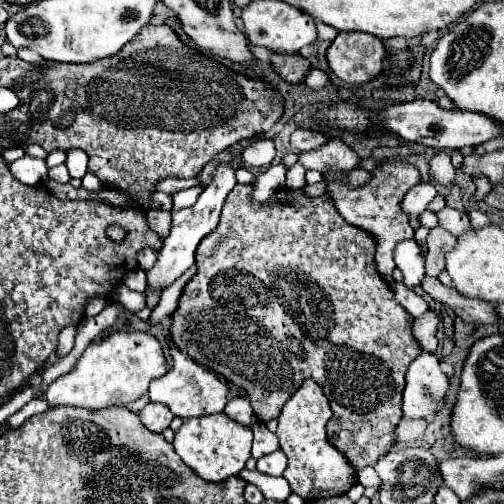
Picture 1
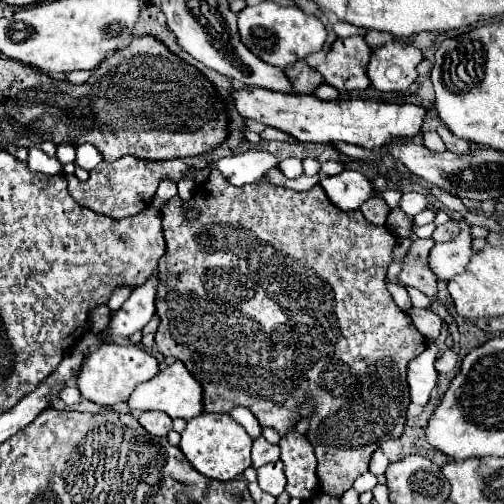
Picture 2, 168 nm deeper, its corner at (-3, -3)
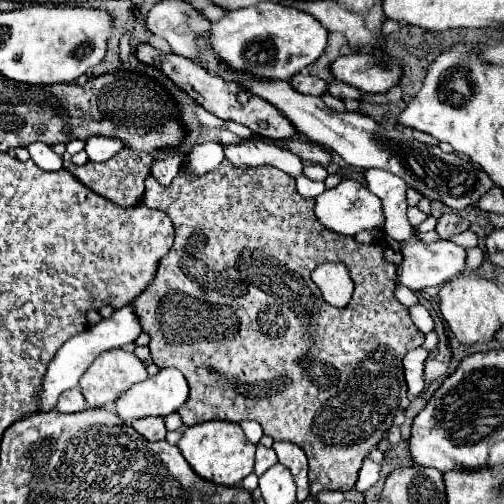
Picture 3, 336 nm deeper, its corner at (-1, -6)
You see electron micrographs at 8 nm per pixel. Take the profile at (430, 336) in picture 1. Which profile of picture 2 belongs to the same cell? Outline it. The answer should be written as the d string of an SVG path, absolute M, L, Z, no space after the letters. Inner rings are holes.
M414 239L408 257L404 259L404 269L398 275L399 280L404 286L416 287L420 291L426 293L426 297L430 299L430 303L434 303L438 289L436 289L436 275L426 267L426 257L430 253L430 249L434 247L432 239Z

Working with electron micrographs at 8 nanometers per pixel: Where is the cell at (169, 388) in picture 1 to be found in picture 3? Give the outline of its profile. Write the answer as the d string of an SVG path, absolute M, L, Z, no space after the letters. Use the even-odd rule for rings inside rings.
M162 368L156 376L134 384L116 402L116 414L130 424L146 416L168 416L188 398L188 384L180 370Z

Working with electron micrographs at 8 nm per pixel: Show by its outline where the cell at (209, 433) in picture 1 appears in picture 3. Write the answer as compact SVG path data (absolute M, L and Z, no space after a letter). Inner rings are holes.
M202 422L196 426L188 426L184 428L178 448L200 478L220 486L236 486L254 470L256 444L252 444L244 436L242 428L234 422Z

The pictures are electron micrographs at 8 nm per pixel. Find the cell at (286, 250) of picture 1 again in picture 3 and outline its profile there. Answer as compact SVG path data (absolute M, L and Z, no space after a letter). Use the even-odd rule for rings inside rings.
M224 158L218 168L210 170L198 178L186 178L186 170L182 168L180 174L168 186L162 186L156 182L154 176L148 176L142 202L148 208L162 210L168 214L168 218L174 224L176 238L174 238L170 252L160 260L152 284L132 302L132 310L140 320L142 332L146 332L150 336L148 348L150 348L152 362L158 368L178 368L190 386L188 400L178 410L184 426L194 426L194 424L208 422L208 420L228 420L228 422L256 420L262 426L266 436L272 436L274 440L294 442L306 452L308 466L310 466L308 476L310 476L310 492L312 494L318 494L322 490L342 490L342 492L350 490L354 486L354 482L358 480L358 470L362 466L362 460L380 442L380 438L386 436L394 414L398 410L408 408L410 402L406 398L402 358L412 348L418 348L424 342L424 334L418 332L418 328L410 320L408 308L402 306L394 296L396 266L388 264L384 260L384 252L380 252L380 244L358 246L352 236L340 236L338 232L324 228L312 212L314 200L302 198L296 190L296 182L274 166L238 168ZM324 262L342 262L348 266L348 270L352 274L354 294L346 308L328 308L328 304L324 304L320 300L320 296L316 296L316 288L312 288L310 272L312 272L312 268L316 268L316 264L324 264Z

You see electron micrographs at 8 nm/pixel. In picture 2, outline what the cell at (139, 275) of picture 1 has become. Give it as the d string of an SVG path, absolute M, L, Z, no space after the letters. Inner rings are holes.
M128 285L116 287L114 293L112 293L112 297L110 297L110 301L108 301L108 307L110 307L112 311L118 311L118 309L124 305L126 297L130 297L130 293L132 293L132 287L128 287Z

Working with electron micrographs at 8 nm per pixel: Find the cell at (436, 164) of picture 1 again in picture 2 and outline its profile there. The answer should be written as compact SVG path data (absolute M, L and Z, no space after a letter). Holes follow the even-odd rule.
M426 131L426 135L422 139L424 139L424 147L428 147L430 151L446 151L444 141L440 139L440 135L436 131Z

